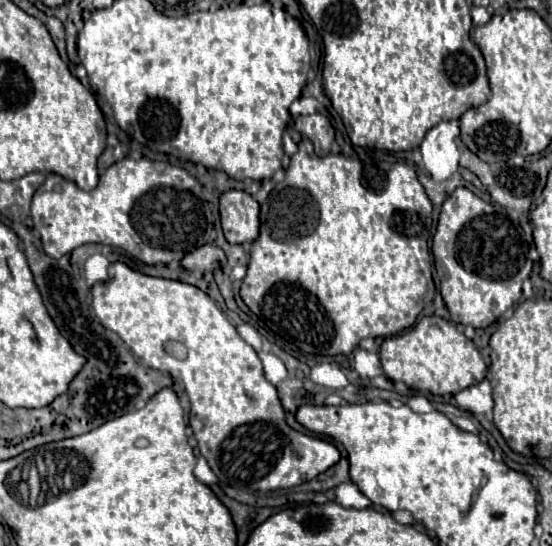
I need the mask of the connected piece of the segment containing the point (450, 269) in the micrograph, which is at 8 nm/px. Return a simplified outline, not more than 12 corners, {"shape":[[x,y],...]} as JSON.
{"shape":[[456,188],[432,238],[454,324],[486,328],[520,300],[522,232]]}

